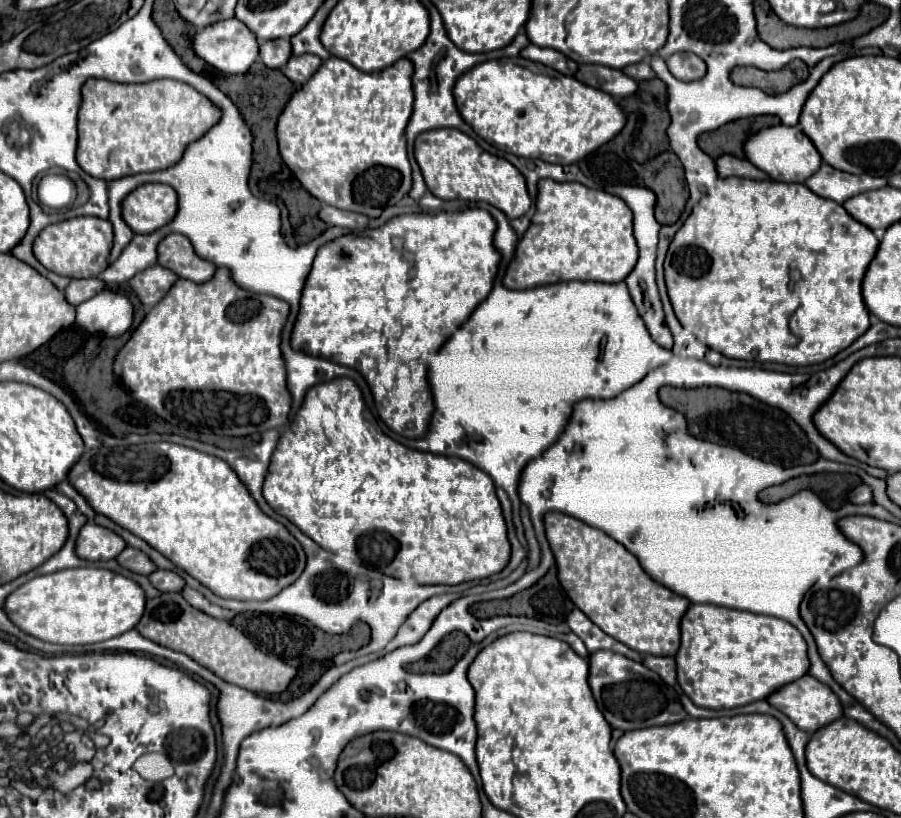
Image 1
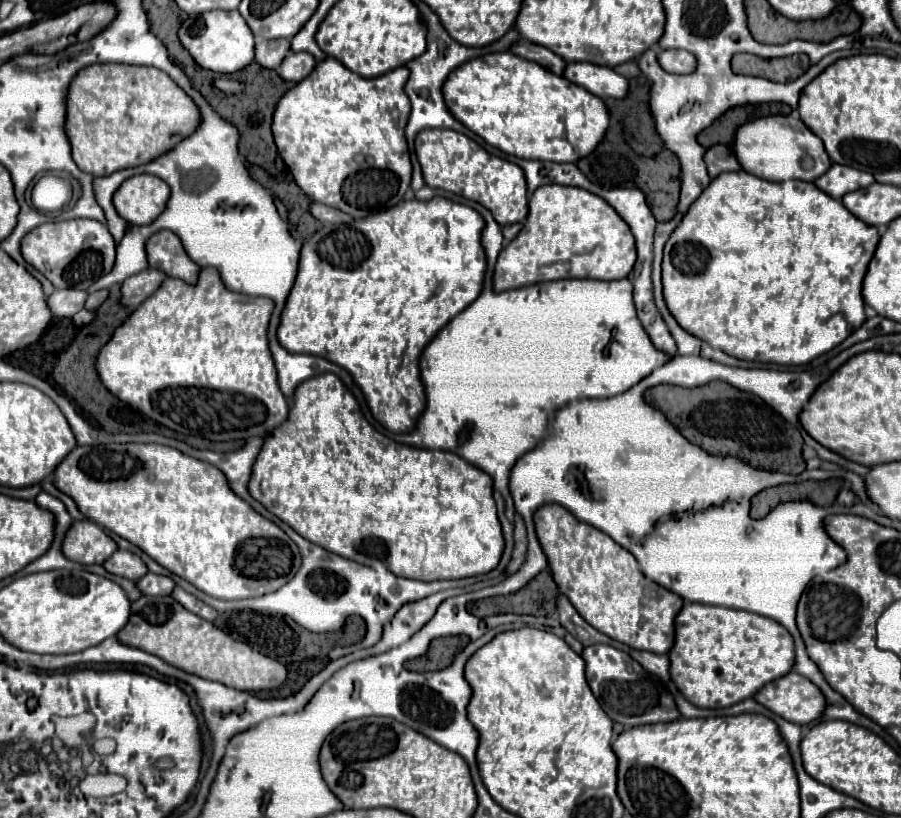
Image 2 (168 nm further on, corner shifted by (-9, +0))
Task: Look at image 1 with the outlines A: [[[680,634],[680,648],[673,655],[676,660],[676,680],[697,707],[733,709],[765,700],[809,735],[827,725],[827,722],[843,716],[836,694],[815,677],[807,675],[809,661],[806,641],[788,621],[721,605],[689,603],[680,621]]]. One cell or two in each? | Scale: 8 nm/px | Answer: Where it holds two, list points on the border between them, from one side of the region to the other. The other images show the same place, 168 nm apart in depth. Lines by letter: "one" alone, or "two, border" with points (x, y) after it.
A: two, border (806, 674), (783, 684), (764, 699)

